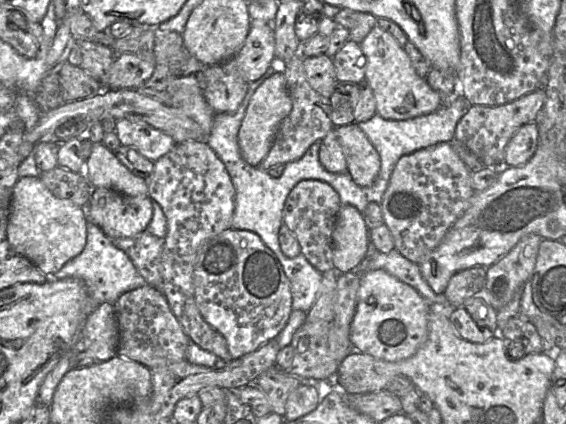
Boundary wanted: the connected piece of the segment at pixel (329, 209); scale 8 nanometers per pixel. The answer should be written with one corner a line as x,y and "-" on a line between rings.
314,179
295,185
283,206
283,223
295,235
300,253
321,273
334,268
332,233
340,206
337,192
328,183

